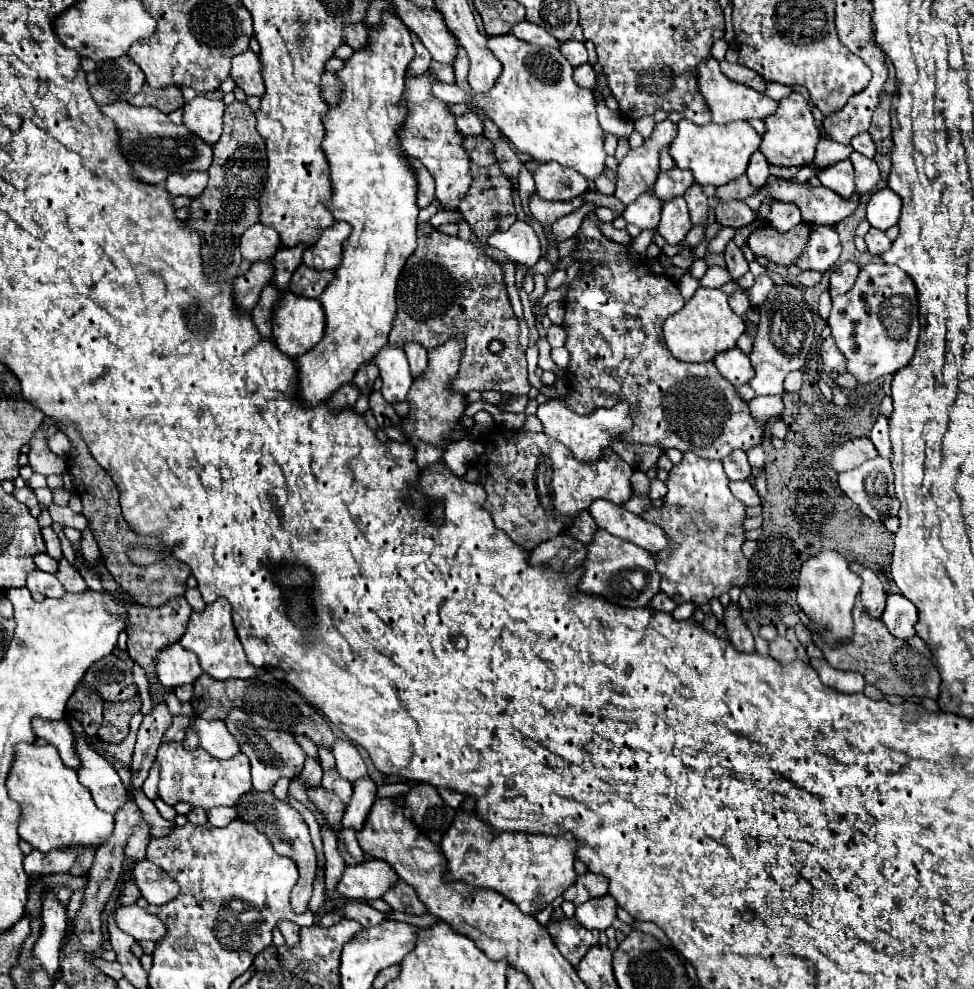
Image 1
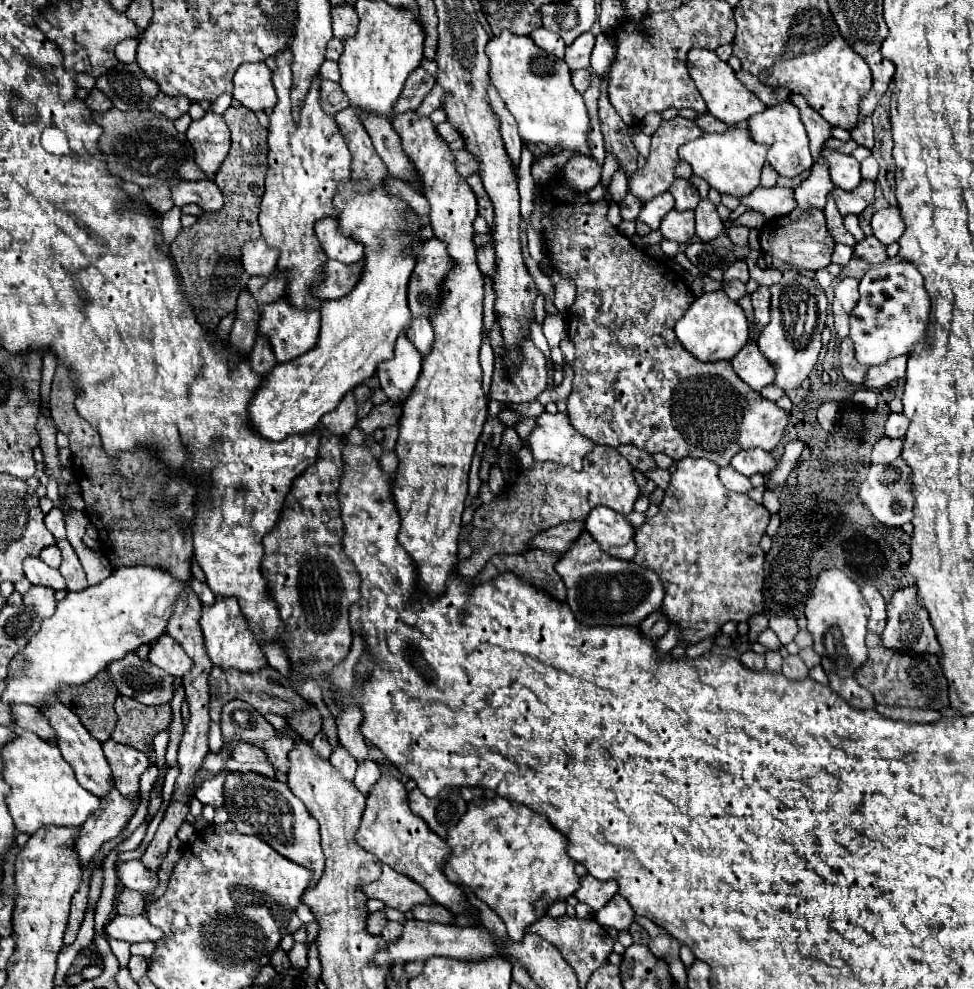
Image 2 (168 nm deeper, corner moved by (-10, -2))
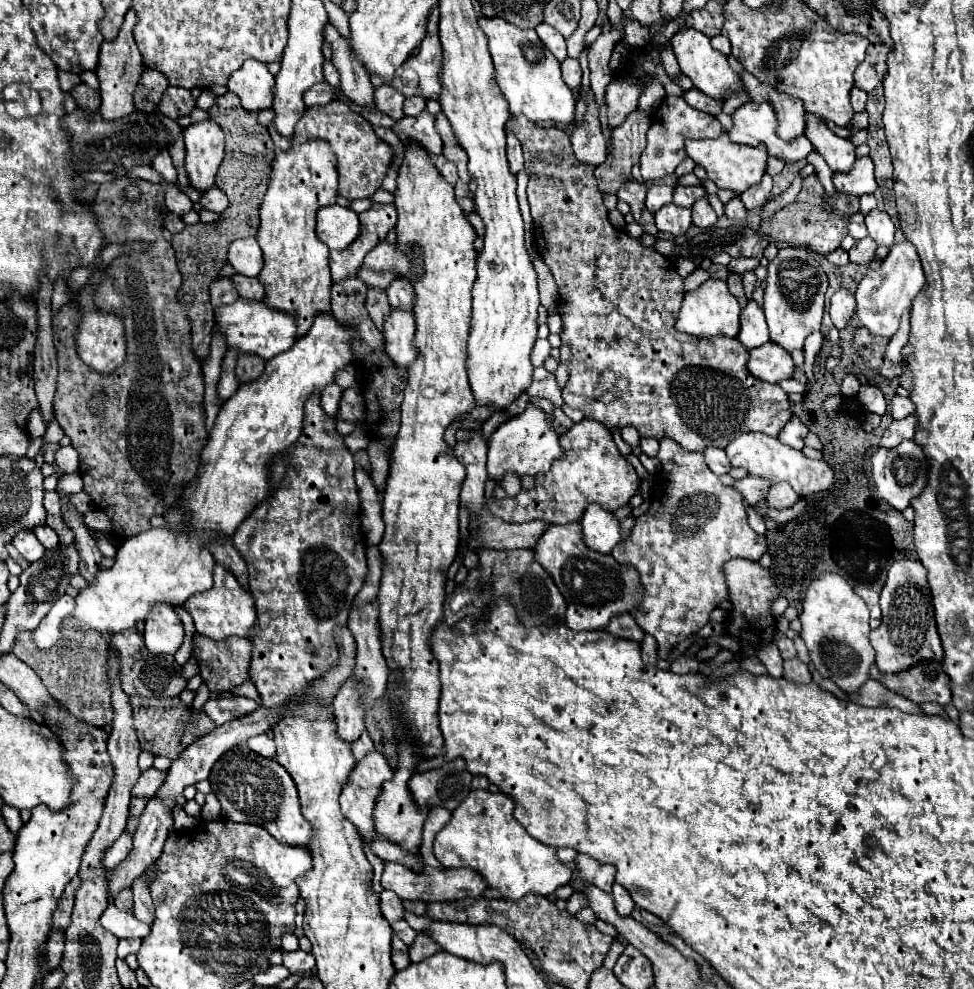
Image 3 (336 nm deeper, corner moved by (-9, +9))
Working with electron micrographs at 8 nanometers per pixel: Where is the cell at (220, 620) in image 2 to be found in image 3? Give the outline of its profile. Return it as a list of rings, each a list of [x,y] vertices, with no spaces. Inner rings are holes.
[[[221,564],[215,566],[215,584],[213,584],[213,588],[207,590],[207,592],[199,592],[199,594],[191,596],[189,600],[185,600],[183,608],[191,614],[195,630],[199,634],[211,638],[211,640],[227,640],[231,634],[247,636],[249,628],[257,620],[253,596],[239,584],[235,574],[231,570],[227,570],[225,566],[221,566]]]

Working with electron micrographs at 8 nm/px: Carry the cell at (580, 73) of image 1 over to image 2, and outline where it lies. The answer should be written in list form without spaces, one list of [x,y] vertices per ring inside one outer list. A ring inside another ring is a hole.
[[[580,69],[580,71],[572,71],[572,81],[574,81],[574,87],[576,87],[576,91],[584,93],[584,91],[590,87],[592,75],[590,75],[590,71],[586,71],[586,69]]]

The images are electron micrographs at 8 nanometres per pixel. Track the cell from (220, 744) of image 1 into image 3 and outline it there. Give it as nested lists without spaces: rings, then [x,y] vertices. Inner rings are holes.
[[[261,734],[261,736],[255,736],[249,740],[249,746],[253,752],[265,756],[265,758],[273,758],[275,756],[275,740],[269,738],[267,734]]]

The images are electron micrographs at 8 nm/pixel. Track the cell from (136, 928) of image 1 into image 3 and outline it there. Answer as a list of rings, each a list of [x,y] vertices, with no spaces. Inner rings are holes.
[[[109,904],[101,914],[101,926],[117,938],[145,938],[151,932],[147,924],[141,924],[133,918],[133,914],[123,912],[113,904]]]

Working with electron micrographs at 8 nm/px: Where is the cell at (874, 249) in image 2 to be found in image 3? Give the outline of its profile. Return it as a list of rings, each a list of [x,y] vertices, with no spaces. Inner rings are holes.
[[[869,236],[863,238],[863,240],[857,240],[857,244],[849,252],[851,262],[853,264],[869,264],[873,260],[873,256],[875,256],[875,248],[877,246],[873,244],[873,240],[869,240]]]

